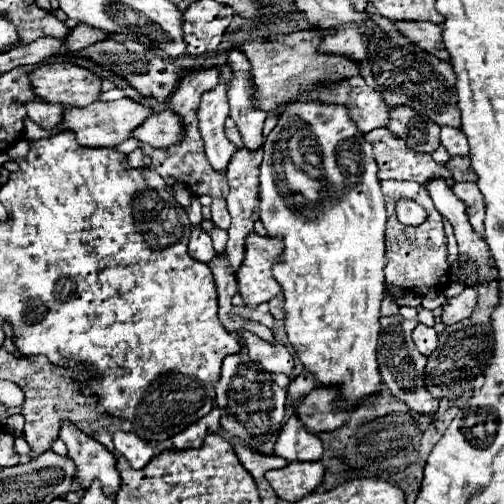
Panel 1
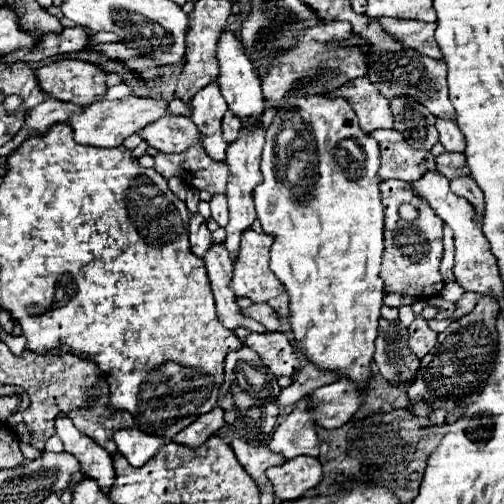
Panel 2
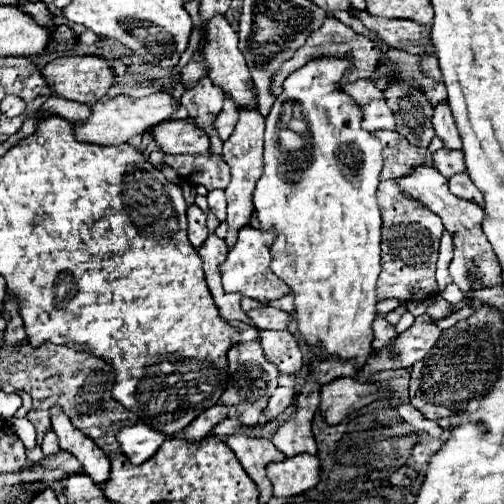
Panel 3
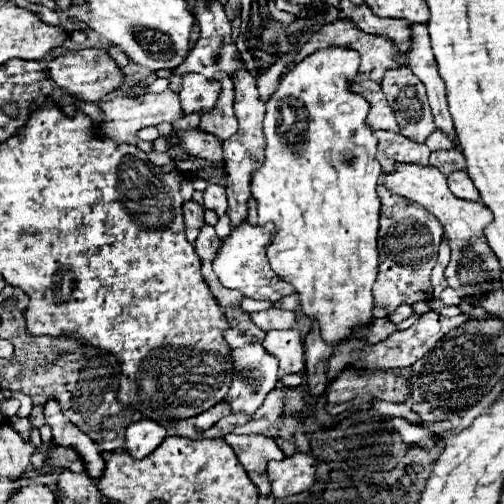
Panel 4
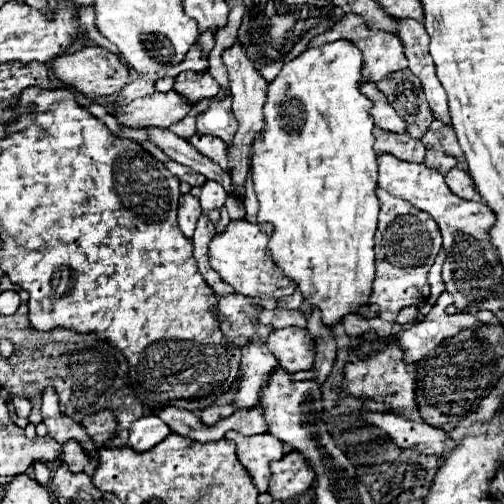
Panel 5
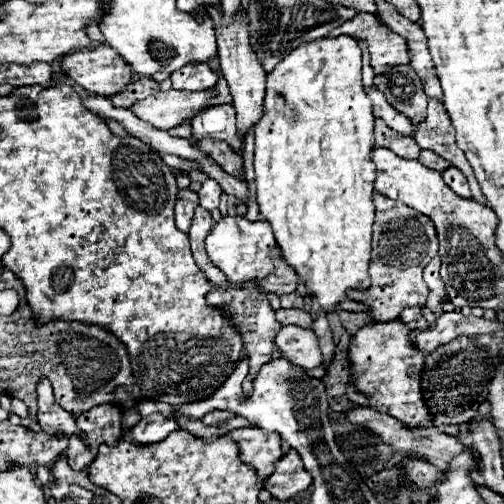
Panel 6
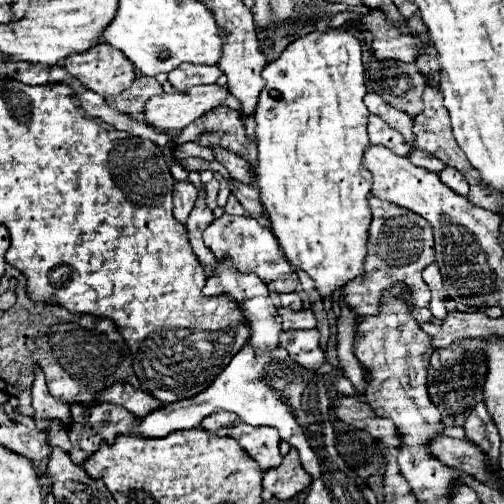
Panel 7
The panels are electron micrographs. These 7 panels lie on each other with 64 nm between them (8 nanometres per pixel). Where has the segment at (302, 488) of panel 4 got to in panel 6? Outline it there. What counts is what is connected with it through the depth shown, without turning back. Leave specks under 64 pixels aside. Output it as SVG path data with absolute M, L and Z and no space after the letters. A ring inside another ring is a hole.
M290 450L276 462L274 474L264 482L264 488L278 500L288 500L298 492L304 492L312 484L312 476L306 472L300 454Z

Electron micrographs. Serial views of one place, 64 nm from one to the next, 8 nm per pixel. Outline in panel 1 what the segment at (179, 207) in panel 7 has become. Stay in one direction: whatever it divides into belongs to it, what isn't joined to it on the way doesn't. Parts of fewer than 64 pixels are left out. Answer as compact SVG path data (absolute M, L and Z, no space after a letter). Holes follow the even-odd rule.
M196 226L192 230L190 242L188 242L188 254L198 260L198 262L210 262L214 258L214 248L212 248L212 238L200 228Z

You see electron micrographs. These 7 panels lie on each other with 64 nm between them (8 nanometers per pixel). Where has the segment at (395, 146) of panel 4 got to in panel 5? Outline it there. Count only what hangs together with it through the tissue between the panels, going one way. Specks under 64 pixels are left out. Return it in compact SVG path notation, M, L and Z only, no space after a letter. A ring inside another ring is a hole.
M380 128L374 130L374 136L376 136L374 150L378 156L392 154L406 162L424 162L426 148L420 140L414 140L408 134L392 134L392 132L386 132Z

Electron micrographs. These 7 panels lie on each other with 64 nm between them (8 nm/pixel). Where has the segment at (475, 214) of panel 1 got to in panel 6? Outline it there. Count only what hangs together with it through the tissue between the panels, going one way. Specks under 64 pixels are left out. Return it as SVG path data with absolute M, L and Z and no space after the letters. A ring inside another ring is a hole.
M450 166L442 176L444 176L444 182L446 182L458 196L462 196L462 198L470 198L470 196L472 196L472 194L470 194L468 180L466 180L466 176L464 176L458 168Z

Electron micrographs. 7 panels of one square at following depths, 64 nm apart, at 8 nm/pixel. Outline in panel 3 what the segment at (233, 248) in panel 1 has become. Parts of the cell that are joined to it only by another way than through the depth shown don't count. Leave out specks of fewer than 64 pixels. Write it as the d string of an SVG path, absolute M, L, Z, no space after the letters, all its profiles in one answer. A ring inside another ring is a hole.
M240 110L240 120L230 136L230 140L224 142L224 160L232 170L232 180L226 188L228 198L228 236L226 244L232 248L236 244L238 230L250 224L254 204L252 204L252 192L256 186L256 180L262 176L262 148L264 148L264 116L258 110Z

